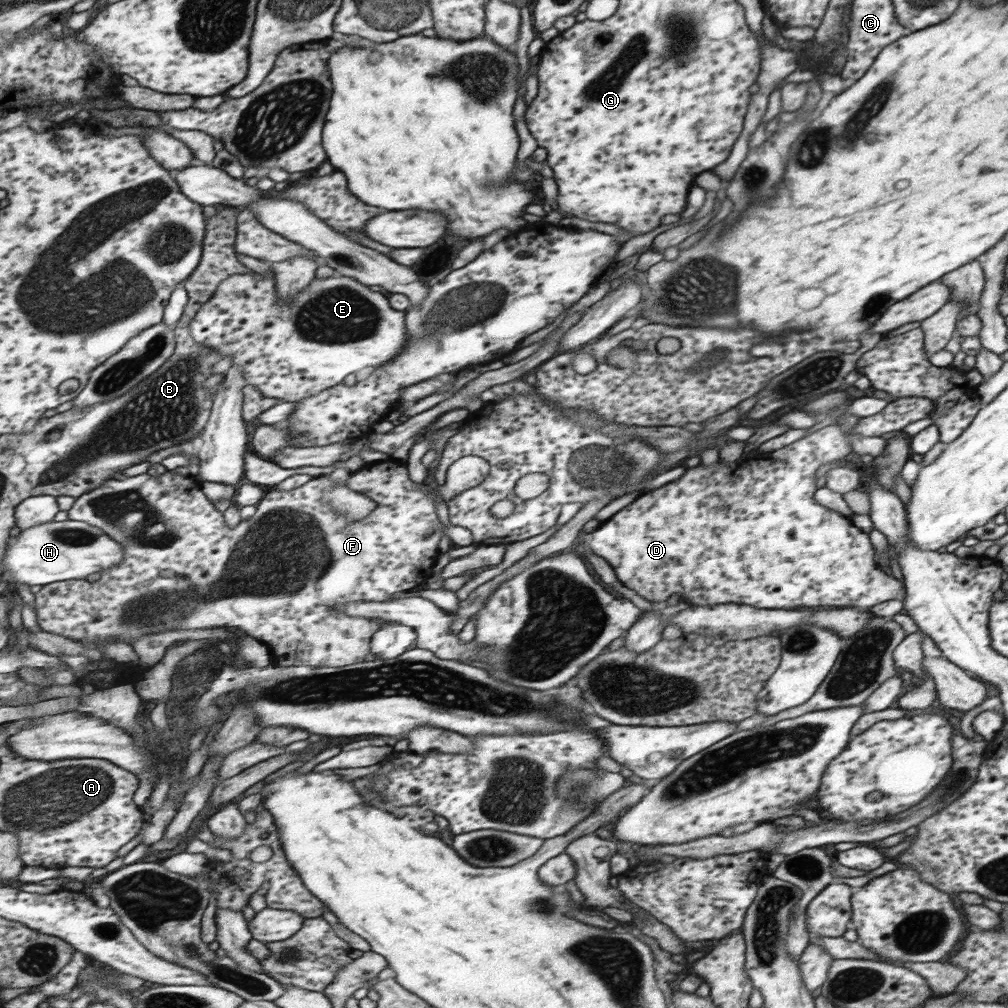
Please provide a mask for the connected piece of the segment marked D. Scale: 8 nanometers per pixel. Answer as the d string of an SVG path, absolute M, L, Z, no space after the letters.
M904 397L889 402L883 410L865 418L858 418L858 422L846 430L840 426L819 425L807 435L791 444L773 450L773 452L747 452L735 462L715 462L709 466L693 466L683 472L681 478L675 478L658 488L642 492L636 499L625 507L621 508L604 523L600 523L591 533L585 533L581 538L595 555L605 559L605 562L613 569L614 575L620 583L636 592L641 598L652 604L664 602L671 594L679 594L680 600L691 604L691 606L713 606L733 603L743 604L755 608L766 609L793 609L793 608L813 608L815 606L835 606L835 607L856 607L866 610L869 606L881 604L883 601L891 599L900 599L899 592L903 590L903 582L887 575L881 569L878 569L877 562L874 558L874 549L869 543L867 533L863 533L859 528L855 528L852 522L843 515L839 515L833 510L829 510L817 503L813 499L815 487L815 472L817 468L825 464L842 461L851 451L849 438L853 434L859 436L874 437L883 432L891 432L897 428L903 428L908 423L928 418L932 412L932 403L927 398Z

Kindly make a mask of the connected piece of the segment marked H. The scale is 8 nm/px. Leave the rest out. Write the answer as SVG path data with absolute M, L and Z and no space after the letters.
M68 518L63 522L21 529L19 535L11 537L11 544L7 545L7 554L3 557L2 580L11 588L14 584L45 586L55 581L87 579L121 565L125 556L122 543L87 522Z

